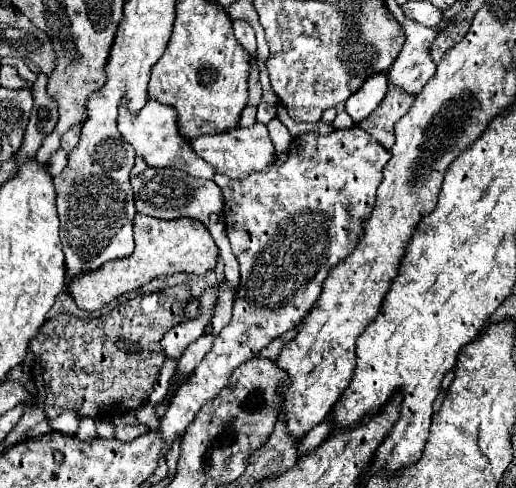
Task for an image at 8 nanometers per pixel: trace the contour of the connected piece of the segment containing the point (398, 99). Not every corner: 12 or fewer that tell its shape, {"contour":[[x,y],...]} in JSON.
{"contour":[[387,85],[379,107],[359,123],[385,149],[393,125],[413,105],[413,95]]}

